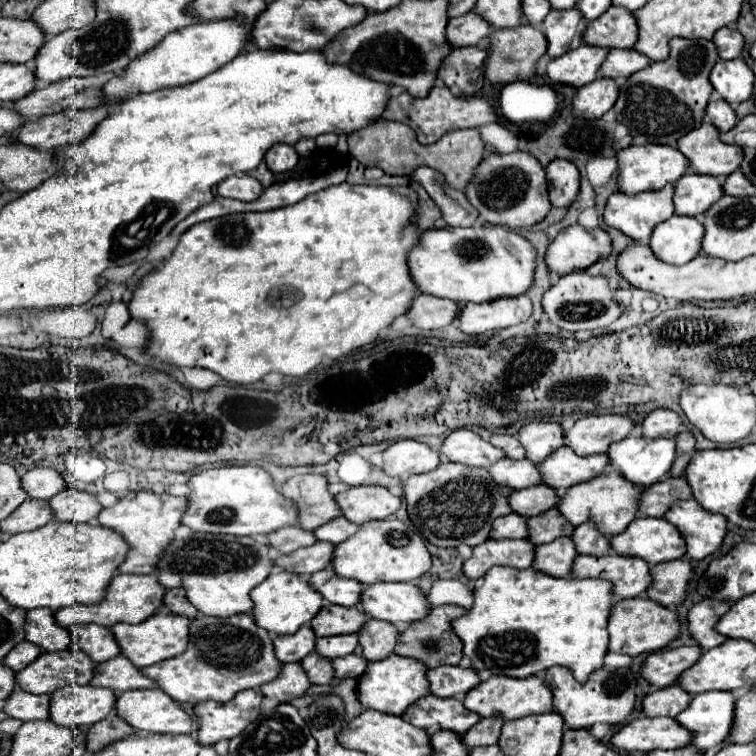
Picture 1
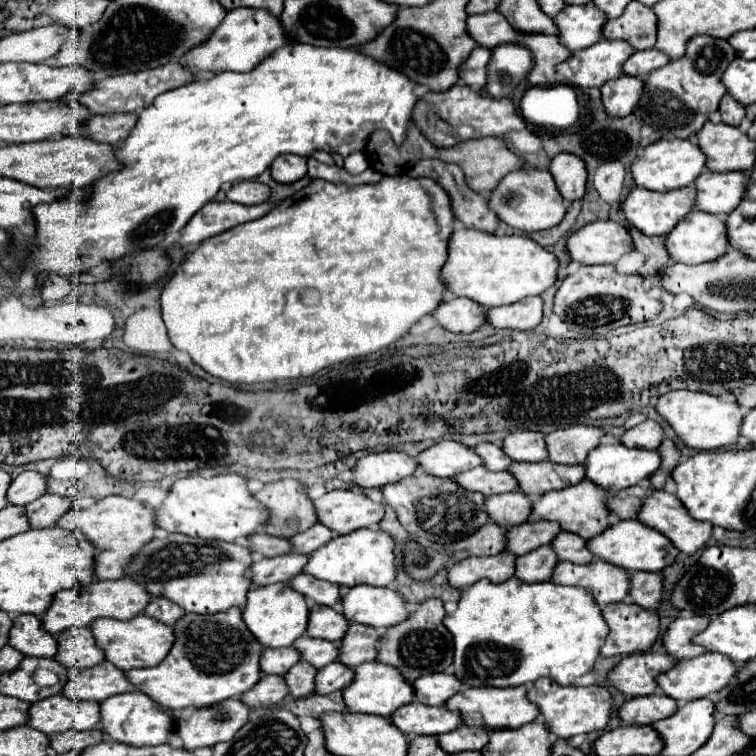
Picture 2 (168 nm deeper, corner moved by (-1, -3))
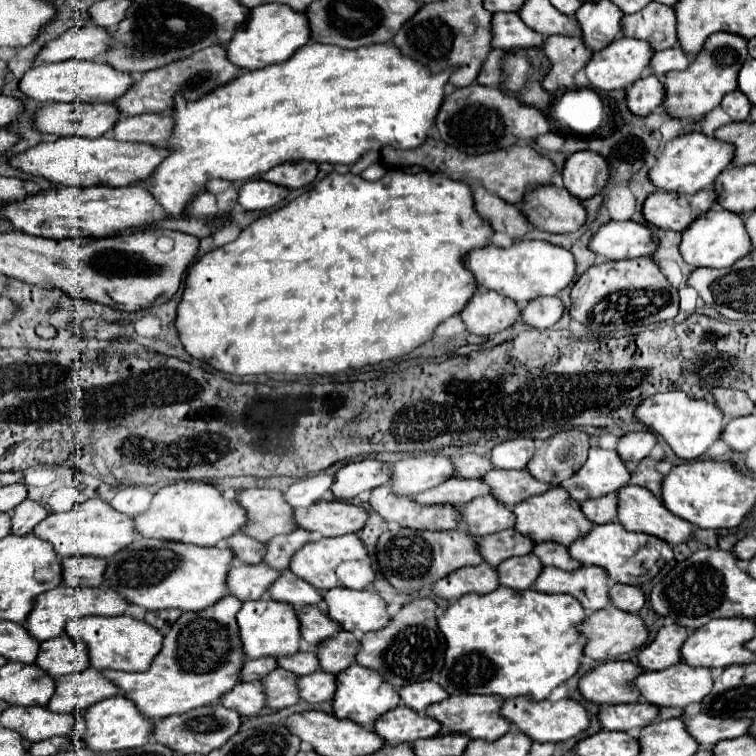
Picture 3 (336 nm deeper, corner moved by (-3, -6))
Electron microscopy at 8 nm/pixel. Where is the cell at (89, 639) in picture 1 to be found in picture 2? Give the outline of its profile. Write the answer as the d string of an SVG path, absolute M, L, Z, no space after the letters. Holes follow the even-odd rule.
M72 627L58 637L56 659L70 669L86 669L104 661L104 651L98 647L90 627Z

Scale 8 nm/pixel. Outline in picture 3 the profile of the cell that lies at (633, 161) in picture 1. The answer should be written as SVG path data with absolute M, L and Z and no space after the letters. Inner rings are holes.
M686 132L664 146L664 152L658 156L658 164L650 170L650 180L660 190L668 192L684 192L696 194L714 184L720 172L732 166L734 160L734 144L718 140L714 136L706 136L702 132Z

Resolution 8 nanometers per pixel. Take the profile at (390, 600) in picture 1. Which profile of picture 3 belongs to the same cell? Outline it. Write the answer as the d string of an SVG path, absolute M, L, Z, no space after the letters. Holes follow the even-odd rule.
M332 588L324 592L326 614L342 630L370 632L388 624L388 612L384 600L374 590L350 590Z

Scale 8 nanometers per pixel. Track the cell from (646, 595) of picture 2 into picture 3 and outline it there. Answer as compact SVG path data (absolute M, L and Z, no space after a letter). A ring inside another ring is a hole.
M614 584L608 592L612 606L618 610L636 614L644 606L644 592L638 586L624 586L624 584Z

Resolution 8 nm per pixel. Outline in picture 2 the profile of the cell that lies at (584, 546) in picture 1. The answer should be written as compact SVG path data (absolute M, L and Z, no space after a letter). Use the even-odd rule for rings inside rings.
M560 531L552 543L554 551L558 553L560 561L570 561L570 563L578 563L578 565L588 565L594 561L592 551L586 545L586 539L582 539L576 533L566 533Z

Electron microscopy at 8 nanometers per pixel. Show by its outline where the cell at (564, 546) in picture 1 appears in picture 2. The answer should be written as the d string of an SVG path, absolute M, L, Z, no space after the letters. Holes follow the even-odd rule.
M538 547L530 551L528 555L518 557L518 567L516 567L516 577L522 579L524 583L540 583L540 581L550 581L554 567L558 565L558 555L554 547Z

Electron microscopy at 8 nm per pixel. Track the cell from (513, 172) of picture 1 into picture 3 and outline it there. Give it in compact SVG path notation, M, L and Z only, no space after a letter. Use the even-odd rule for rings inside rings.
M554 184L544 186L544 190L532 190L522 210L536 228L554 234L576 232L588 218L582 202L566 188L558 188Z

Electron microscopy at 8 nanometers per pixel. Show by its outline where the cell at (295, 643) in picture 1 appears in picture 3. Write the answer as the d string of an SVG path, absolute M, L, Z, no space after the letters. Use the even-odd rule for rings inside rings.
M258 658L258 660L246 660L240 670L242 682L254 682L264 678L264 674L272 672L276 668L276 658Z

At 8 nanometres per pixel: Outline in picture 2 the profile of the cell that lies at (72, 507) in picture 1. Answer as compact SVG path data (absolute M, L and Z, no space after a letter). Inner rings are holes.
M46 495L26 505L32 527L54 527L58 519L72 509L72 499L62 495Z

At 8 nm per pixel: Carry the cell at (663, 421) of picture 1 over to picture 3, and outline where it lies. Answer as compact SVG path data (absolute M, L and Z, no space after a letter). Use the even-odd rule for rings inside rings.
M648 430L644 432L628 432L618 440L616 452L628 464L638 464L642 458L650 454L656 444L656 436Z

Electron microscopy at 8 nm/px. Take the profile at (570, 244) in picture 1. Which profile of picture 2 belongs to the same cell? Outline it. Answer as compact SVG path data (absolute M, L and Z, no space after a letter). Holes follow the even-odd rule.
M614 221L588 223L588 225L580 227L578 231L574 231L566 243L566 253L570 255L570 259L576 263L582 263L582 265L616 263L624 253L630 253L630 251L632 251L630 233L626 231L626 227L622 227L620 223L614 223Z

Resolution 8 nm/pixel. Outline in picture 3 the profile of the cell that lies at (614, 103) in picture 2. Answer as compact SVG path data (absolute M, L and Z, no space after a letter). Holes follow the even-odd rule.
M650 74L628 88L628 108L632 114L646 116L664 102L664 84L658 76Z

